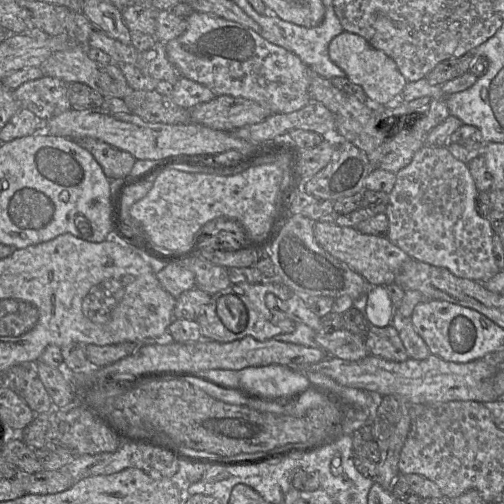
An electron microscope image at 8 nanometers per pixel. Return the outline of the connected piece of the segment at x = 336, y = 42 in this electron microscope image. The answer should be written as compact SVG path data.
M343 31L329 44L328 54L333 63L344 71L346 77L362 87L366 96L380 105L386 105L401 93L408 82L395 62L380 50L373 48L363 37Z

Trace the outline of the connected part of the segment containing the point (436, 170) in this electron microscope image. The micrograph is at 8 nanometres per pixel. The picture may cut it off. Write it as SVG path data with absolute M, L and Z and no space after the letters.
M424 145L412 161L396 173L396 182L385 211L389 225L387 238L411 258L447 268L458 277L482 283L491 279L500 271L493 254L495 233L489 220L476 210L478 192L468 164L455 158L447 146Z

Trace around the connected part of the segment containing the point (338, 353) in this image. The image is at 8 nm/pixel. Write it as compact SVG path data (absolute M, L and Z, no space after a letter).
M346 329L329 333L316 331L315 341L328 356L342 360L359 361L369 355L365 338Z

